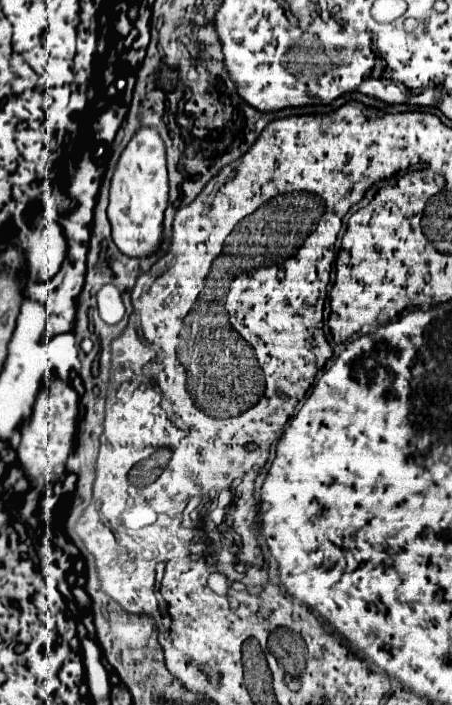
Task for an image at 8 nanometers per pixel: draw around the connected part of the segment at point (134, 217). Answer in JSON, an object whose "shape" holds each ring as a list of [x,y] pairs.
{"shape":[[[140,127],[122,151],[110,185],[108,219],[112,223],[112,239],[122,253],[130,257],[146,257],[158,249],[166,201],[168,175],[164,141],[154,127]]]}

